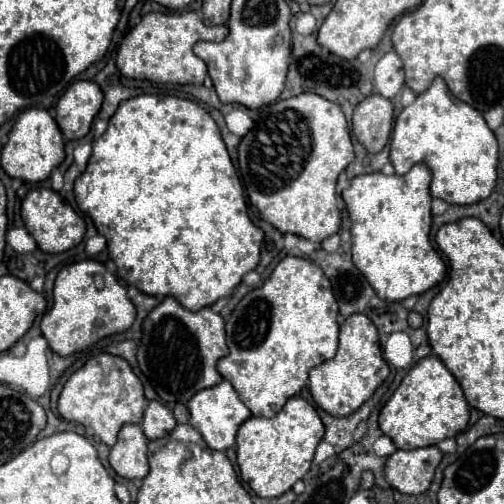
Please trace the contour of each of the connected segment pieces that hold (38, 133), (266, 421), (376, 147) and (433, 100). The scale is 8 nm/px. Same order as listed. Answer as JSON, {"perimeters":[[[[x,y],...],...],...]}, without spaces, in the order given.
{"perimeters":[[[[29,108],[19,114],[15,120],[11,132],[9,132],[9,142],[3,148],[3,170],[11,178],[19,178],[25,182],[41,182],[47,180],[51,170],[57,168],[65,160],[65,148],[63,148],[63,134],[57,126],[57,122],[51,118],[51,114],[43,108]]],[[[299,396],[289,398],[283,410],[273,418],[251,416],[237,432],[237,464],[241,478],[261,498],[283,496],[311,468],[315,448],[323,440],[323,434],[325,428],[317,410]]],[[[381,94],[367,96],[353,114],[353,134],[367,152],[381,152],[393,128],[393,104]]],[[[435,78],[431,88],[397,116],[391,136],[391,164],[397,174],[407,174],[411,166],[425,164],[433,172],[431,196],[449,204],[475,204],[485,200],[497,182],[497,140],[485,118],[469,104],[451,98],[443,78]]]]}

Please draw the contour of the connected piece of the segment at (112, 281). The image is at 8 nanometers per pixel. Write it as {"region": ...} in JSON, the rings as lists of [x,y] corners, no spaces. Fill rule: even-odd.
{"region":[[[83,260],[61,268],[55,280],[53,296],[53,308],[41,318],[41,332],[49,348],[59,356],[71,356],[93,346],[105,336],[129,330],[137,314],[127,290],[97,260]]]}

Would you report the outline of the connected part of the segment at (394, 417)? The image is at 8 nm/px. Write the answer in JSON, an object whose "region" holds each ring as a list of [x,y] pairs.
{"region":[[[437,356],[419,360],[403,378],[391,400],[379,414],[379,428],[389,436],[399,450],[415,450],[435,446],[445,438],[455,438],[469,424],[469,404],[455,376],[443,366]]]}

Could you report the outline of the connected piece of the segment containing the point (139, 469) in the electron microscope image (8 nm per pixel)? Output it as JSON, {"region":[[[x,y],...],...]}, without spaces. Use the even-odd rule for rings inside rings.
{"region":[[[139,424],[123,426],[119,432],[119,440],[109,454],[109,464],[113,466],[113,470],[127,480],[145,478],[149,474],[147,442],[149,440],[145,438]]]}

